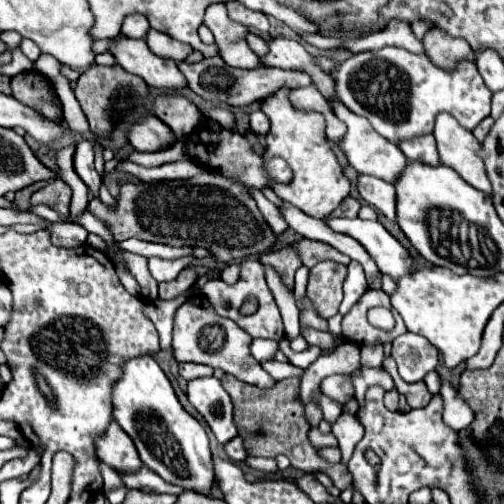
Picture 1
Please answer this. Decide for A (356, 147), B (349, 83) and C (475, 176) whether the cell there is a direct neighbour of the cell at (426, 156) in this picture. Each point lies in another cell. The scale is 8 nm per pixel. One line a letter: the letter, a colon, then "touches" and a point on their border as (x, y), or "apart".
A: touches (403, 152)
B: touches (413, 136)
C: touches (436, 147)

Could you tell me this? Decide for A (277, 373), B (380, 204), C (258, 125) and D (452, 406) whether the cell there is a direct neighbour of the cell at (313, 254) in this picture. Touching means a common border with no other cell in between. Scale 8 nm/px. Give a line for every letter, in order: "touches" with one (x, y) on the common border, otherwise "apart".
A: apart
B: apart
C: apart
D: apart

